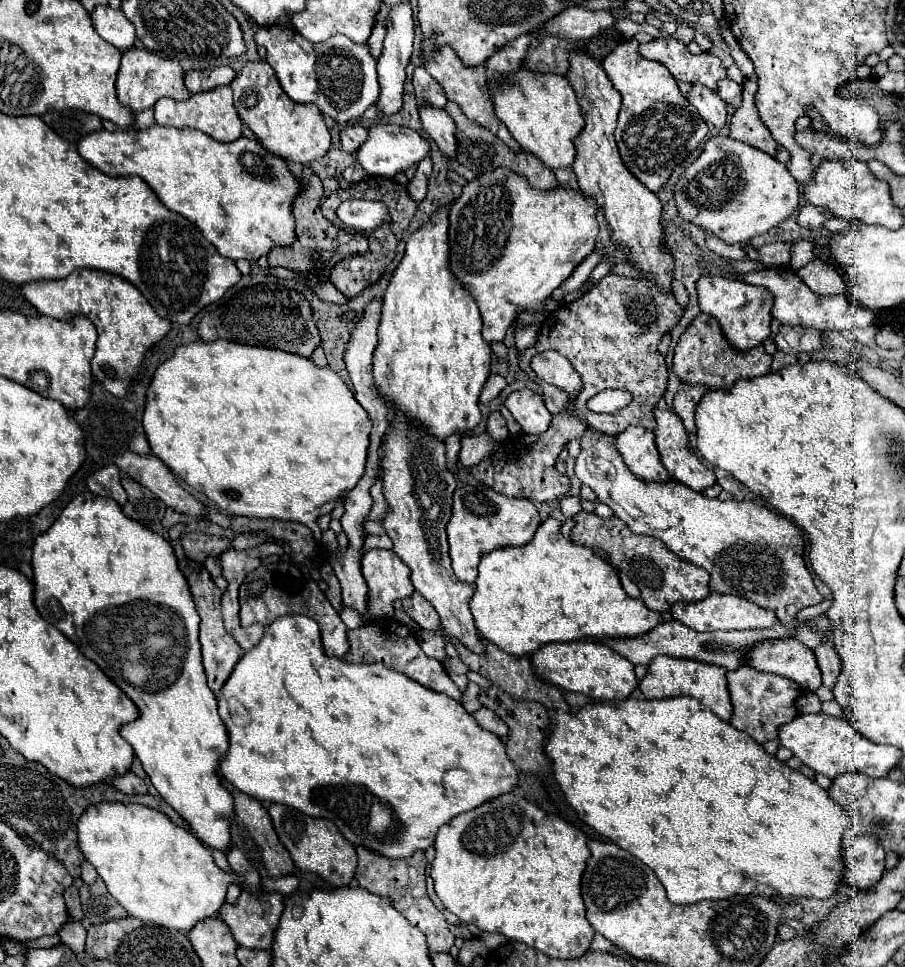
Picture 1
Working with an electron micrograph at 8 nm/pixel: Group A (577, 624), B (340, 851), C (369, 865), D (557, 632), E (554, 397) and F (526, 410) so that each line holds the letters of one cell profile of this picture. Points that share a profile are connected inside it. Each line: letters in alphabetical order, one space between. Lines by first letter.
A D
B
C
E
F

